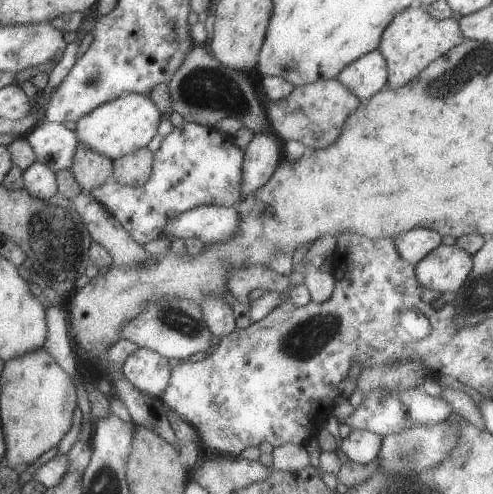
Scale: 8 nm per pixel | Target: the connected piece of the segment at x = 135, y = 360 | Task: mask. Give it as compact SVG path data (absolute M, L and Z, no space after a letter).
M140 347L131 354L122 368L123 375L143 393L160 398L171 377L168 358Z

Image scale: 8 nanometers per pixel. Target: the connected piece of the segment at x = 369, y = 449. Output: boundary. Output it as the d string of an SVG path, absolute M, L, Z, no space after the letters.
M353 429L348 437L341 440L338 448L341 448L350 460L365 465L376 460L382 441L379 434Z

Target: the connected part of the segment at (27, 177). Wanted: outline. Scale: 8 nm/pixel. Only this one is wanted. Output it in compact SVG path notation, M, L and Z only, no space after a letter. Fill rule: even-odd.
M36 161L23 172L23 187L34 198L48 200L59 192L57 173L47 164Z

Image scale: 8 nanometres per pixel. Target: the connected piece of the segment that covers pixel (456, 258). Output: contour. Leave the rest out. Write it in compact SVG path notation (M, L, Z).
M441 244L415 264L416 276L431 291L457 292L473 267L473 255L457 244Z

